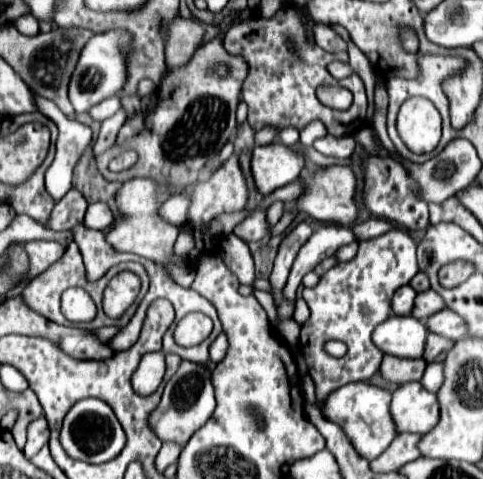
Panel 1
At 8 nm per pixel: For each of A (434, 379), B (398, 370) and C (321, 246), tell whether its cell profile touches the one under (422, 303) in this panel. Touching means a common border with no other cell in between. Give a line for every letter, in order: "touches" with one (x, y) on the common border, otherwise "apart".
A: apart
B: apart
C: apart

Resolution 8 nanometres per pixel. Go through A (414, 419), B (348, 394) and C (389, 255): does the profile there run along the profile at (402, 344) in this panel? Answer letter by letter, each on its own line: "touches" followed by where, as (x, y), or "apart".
A: apart
B: apart
C: touches (372, 334)

